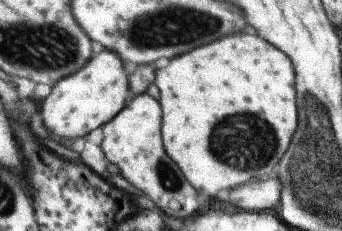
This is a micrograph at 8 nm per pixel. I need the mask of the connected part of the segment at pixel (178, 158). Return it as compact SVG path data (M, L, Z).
M231 33L225 37L219 37L219 41L215 39L213 43L205 43L199 49L187 51L180 54L175 59L169 59L167 65L161 69L154 70L154 83L159 90L159 106L161 111L160 137L161 145L165 154L173 161L173 164L183 173L183 177L187 179L187 183L197 191L197 194L209 195L213 199L213 195L217 195L221 189L230 190L233 187L247 184L251 180L267 180L271 176L273 167L277 167L281 155L287 151L289 141L293 137L295 125L297 125L297 113L295 113L295 89L293 89L293 67L289 63L289 59L279 53L279 49L271 47L267 41L263 41L259 35L255 33Z

